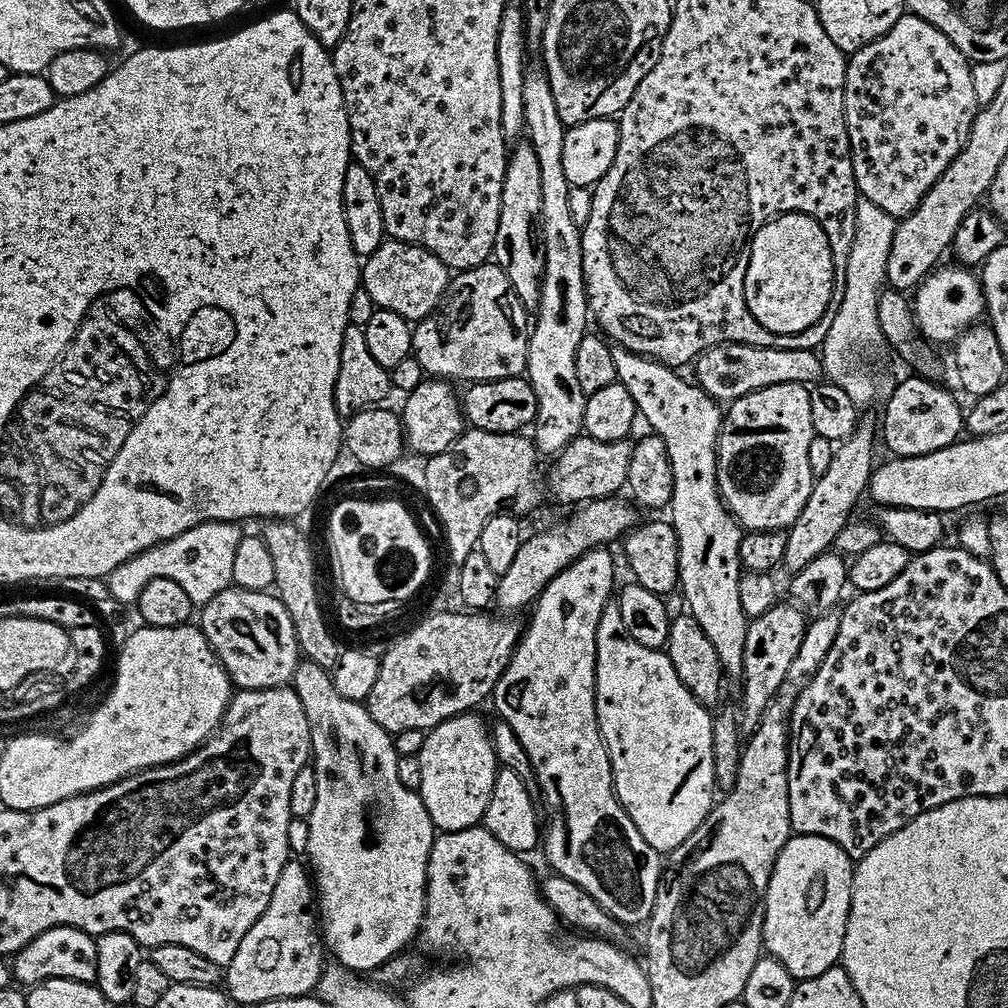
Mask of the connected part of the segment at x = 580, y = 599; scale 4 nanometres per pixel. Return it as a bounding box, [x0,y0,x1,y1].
[490,546,662,926]

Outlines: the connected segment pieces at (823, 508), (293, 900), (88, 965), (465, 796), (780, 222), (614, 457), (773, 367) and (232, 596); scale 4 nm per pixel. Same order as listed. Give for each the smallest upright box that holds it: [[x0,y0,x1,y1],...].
[[783,422,877,573],[226,858,326,1006],[10,924,98,986],[418,714,498,832],[743,212,833,336],[548,434,633,506],[694,344,823,402],[198,586,302,689]]

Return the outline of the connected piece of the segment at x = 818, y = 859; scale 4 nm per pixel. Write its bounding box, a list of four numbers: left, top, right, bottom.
[763,834,853,982]

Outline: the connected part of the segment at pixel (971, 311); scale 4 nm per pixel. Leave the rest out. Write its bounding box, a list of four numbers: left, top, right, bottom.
[914,266,985,341]

